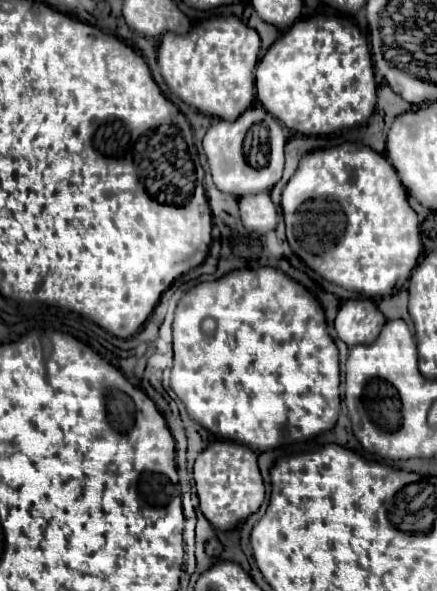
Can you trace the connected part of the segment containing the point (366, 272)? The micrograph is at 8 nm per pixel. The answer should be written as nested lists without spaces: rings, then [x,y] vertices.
[[[341,144],[329,150],[315,150],[301,158],[293,180],[281,198],[287,226],[287,242],[293,252],[321,278],[367,298],[381,298],[403,286],[421,254],[419,220],[407,202],[407,192],[383,154],[357,144]]]

